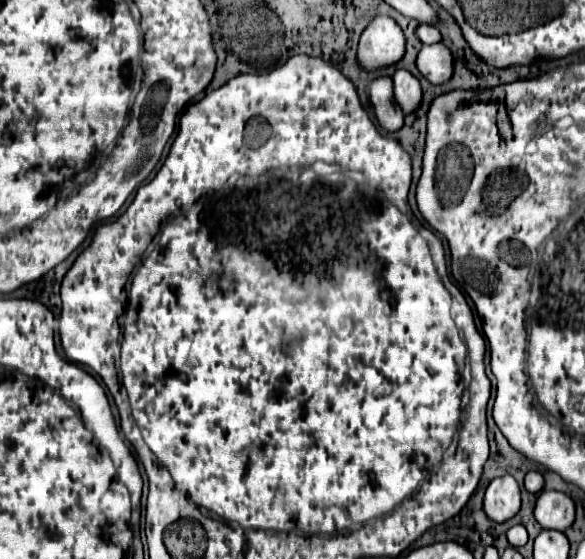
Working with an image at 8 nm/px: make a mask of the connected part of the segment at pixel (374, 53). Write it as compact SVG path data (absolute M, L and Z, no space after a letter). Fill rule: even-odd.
M377 16L361 34L357 64L365 72L379 72L403 58L405 36L399 24L389 16Z

